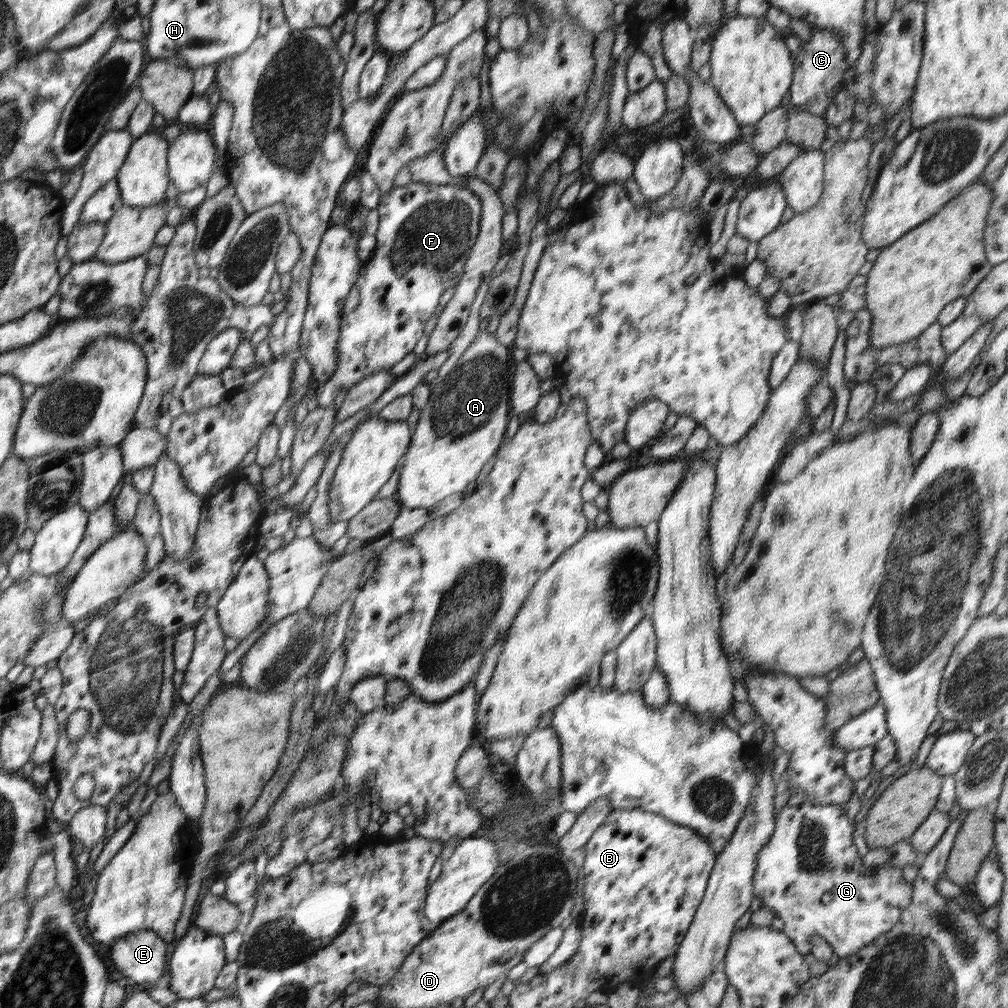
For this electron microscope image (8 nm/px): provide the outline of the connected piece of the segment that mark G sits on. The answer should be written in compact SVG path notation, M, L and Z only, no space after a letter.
M798 792L791 794L775 820L774 834L756 858L753 897L756 907L771 908L776 917L784 921L784 935L801 955L811 952L812 945L808 938L818 935L832 946L833 953L840 959L849 957L897 925L902 911L910 904L913 885L902 876L902 868L867 868L863 864L856 848L853 848L857 820L848 818L844 805L814 804Z

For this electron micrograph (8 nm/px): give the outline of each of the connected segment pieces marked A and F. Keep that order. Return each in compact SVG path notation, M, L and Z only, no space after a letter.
M488 330L480 331L450 374L440 384L431 385L431 395L421 410L414 435L402 459L403 468L396 492L402 507L431 510L446 496L463 492L470 482L476 481L484 464L498 453L511 415L509 402L514 380L513 365L508 348L496 341L495 334L489 334Z
M414 182L402 187L393 186L388 192L382 194L376 210L379 212L379 225L375 234L375 249L373 250L373 254L369 257L369 260L365 262L365 271L359 274L359 278L356 279L354 286L351 288L351 292L347 296L347 304L344 304L342 338L340 339L338 347L339 367L335 375L332 376L328 382L317 385L314 397L318 401L318 407L333 405L334 399L340 392L346 392L346 390L350 391L350 389L356 388L356 385L360 384L360 381L364 381L377 373L392 369L392 367L400 362L406 355L413 352L418 341L425 336L424 328L440 304L438 299L450 286L456 286L457 282L464 274L464 263L468 258L470 249L475 245L478 238L482 203L481 200L465 186Z

